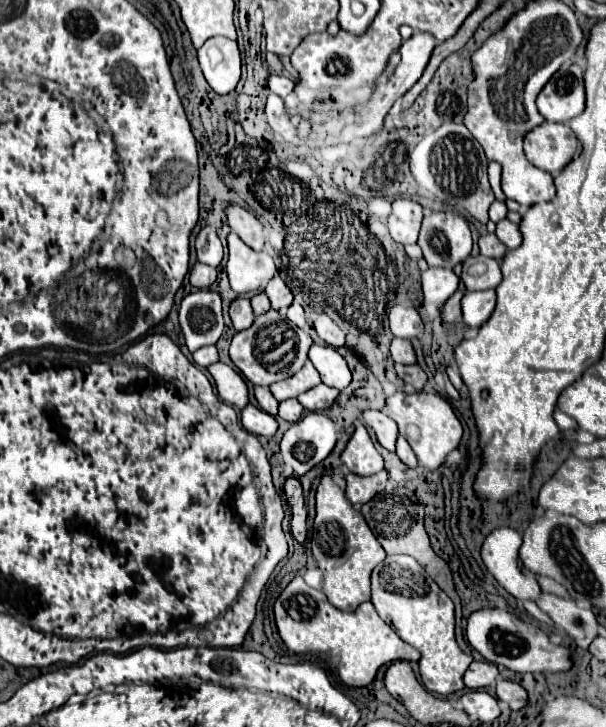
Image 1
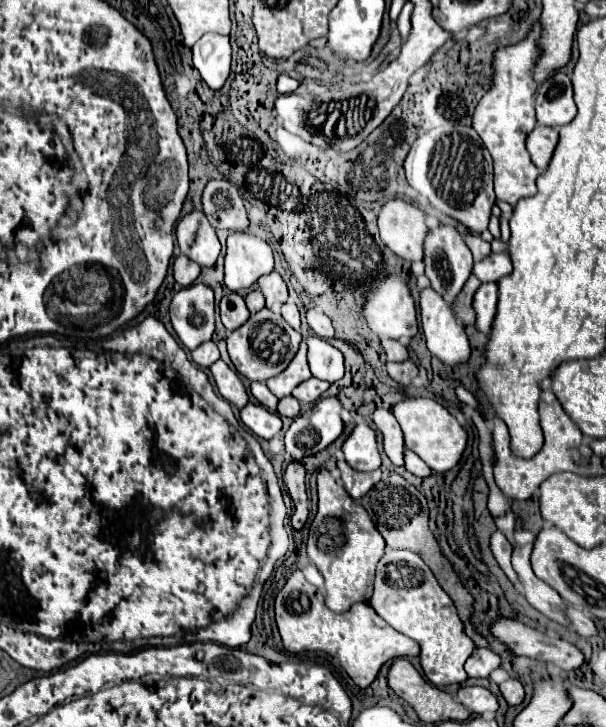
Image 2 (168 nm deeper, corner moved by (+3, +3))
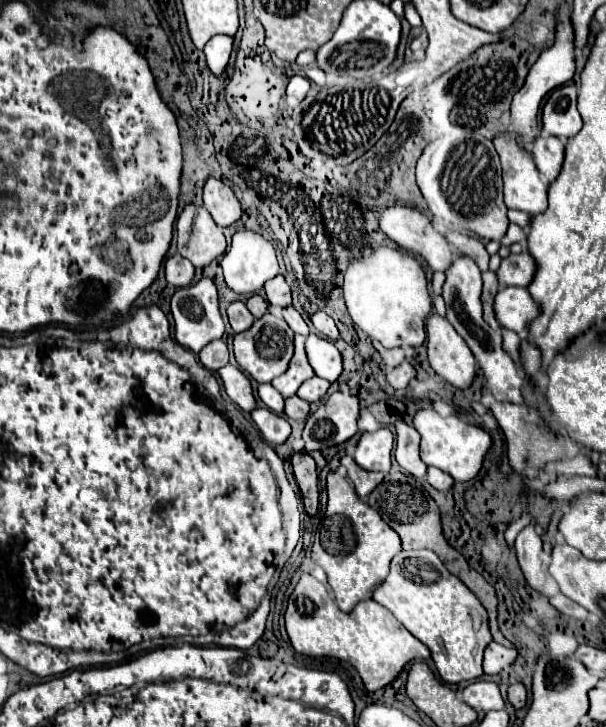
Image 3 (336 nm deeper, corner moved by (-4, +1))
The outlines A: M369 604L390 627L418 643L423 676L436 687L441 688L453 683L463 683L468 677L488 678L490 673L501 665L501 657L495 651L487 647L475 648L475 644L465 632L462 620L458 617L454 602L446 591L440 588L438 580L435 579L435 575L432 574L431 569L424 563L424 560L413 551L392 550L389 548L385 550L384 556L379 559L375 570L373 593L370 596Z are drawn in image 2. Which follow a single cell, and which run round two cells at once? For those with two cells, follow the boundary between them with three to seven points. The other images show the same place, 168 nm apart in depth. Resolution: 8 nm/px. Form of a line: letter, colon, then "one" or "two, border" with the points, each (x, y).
A: two, border (474, 647), (465, 660), (463, 667), (469, 676)

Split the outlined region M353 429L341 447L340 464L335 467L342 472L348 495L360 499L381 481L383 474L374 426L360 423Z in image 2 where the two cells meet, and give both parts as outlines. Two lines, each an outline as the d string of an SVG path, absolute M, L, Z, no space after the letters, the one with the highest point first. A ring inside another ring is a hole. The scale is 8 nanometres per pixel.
M360 423L344 441L340 453L346 463L360 472L371 472L381 467L381 458L376 442L377 432L372 425Z
M340 457L340 464L336 463L335 467L339 468L340 472L342 472L344 488L352 499L364 497L383 478L380 468L371 472L355 471L346 463L344 457Z

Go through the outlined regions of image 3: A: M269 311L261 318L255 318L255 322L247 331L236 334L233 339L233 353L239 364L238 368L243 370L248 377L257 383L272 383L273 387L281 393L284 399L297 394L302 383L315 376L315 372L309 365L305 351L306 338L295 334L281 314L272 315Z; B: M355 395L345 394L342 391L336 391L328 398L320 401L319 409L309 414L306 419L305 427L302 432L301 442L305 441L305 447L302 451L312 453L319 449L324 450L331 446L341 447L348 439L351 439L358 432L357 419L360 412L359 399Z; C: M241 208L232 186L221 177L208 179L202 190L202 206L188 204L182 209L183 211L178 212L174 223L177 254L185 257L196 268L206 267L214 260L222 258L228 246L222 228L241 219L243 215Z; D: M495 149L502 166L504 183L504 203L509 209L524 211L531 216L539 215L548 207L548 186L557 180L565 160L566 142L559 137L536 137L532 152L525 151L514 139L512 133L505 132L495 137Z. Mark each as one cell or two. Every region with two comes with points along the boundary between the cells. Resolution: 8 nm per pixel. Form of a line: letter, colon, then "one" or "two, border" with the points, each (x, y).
A: two, border (296, 334), (293, 337), (293, 351), (288, 366), (272, 382)
B: one
C: two, border (201, 206), (211, 217), (221, 228)
D: two, border (531, 153), (530, 155), (539, 173), (539, 177), (547, 186)

